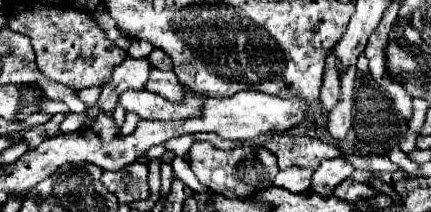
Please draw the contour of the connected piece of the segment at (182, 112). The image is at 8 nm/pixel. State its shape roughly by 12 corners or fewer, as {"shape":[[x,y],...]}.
{"shape":[[145,88],[127,90],[119,104],[143,120],[199,116],[205,96],[175,104]]}

